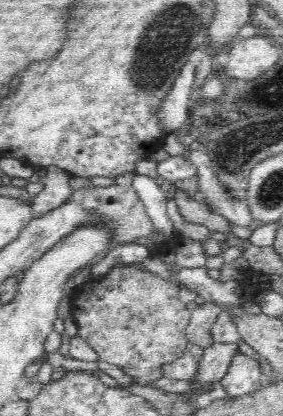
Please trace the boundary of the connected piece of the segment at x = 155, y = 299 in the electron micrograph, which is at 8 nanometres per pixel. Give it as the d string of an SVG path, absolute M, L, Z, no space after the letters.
M116 265L100 280L91 278L89 283L78 287L75 297L70 299L70 307L78 335L95 350L99 360L117 365L131 378L147 383L163 377L162 365L179 359L189 344L186 330L192 313L178 295L179 286L157 274L142 271L139 267Z

